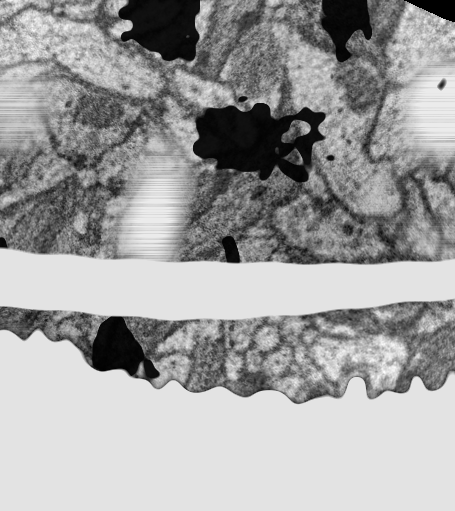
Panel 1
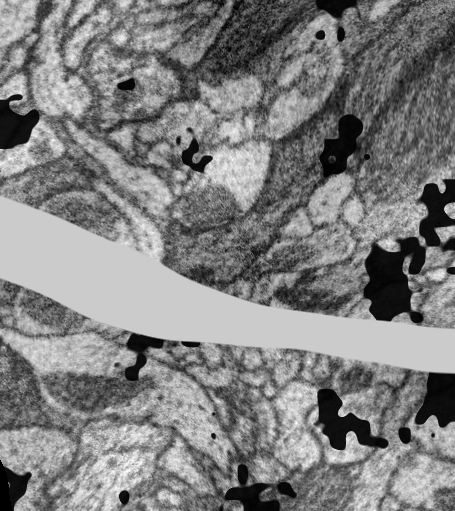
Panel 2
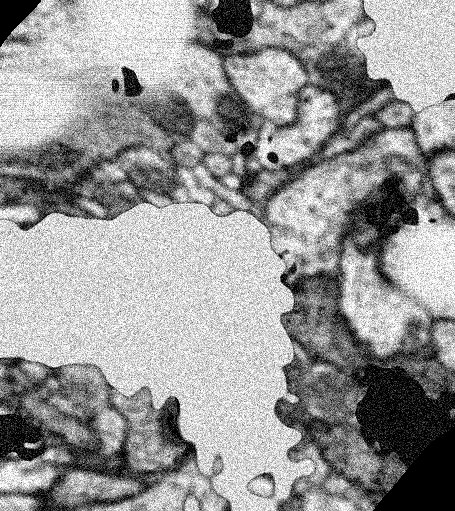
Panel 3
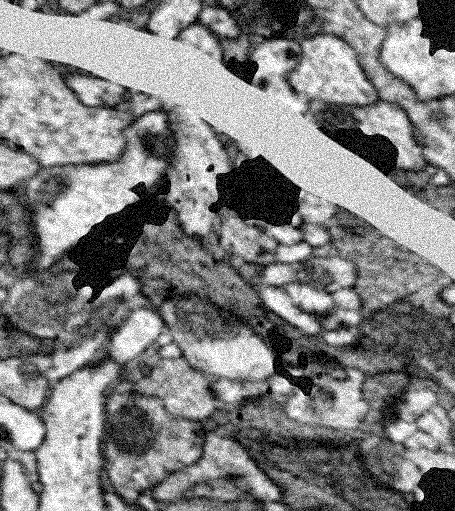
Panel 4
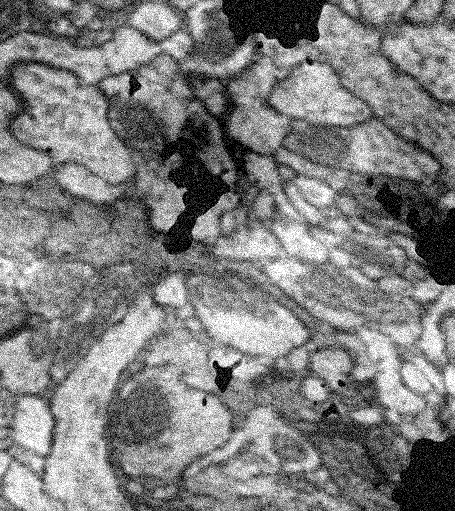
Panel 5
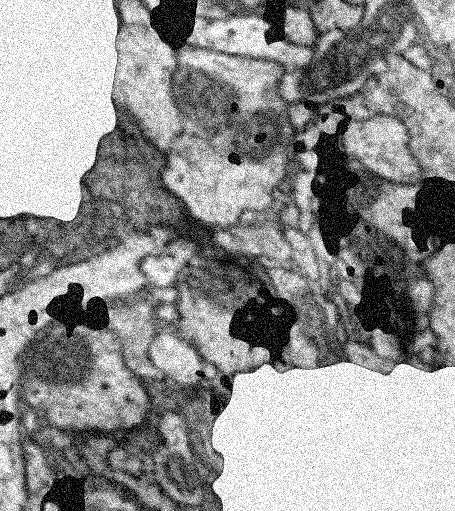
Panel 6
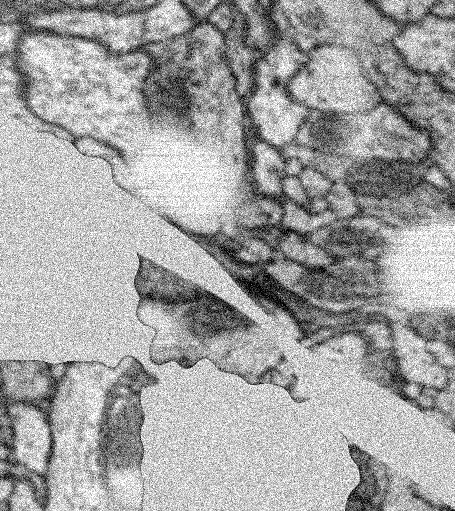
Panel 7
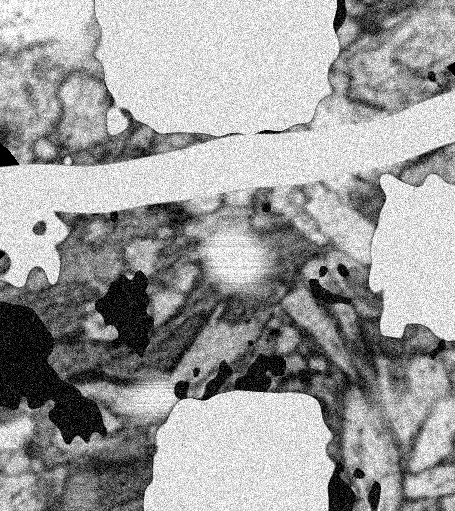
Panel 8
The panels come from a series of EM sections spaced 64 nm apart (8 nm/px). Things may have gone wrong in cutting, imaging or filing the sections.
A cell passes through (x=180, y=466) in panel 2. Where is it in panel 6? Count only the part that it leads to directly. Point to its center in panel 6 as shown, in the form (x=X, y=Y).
(x=297, y=25)

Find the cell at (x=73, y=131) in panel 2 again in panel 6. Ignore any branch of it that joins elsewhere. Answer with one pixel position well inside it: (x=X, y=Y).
(x=162, y=272)

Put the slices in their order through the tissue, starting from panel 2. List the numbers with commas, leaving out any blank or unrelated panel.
2, 8, 1, 4, 3, 7, 5, 6

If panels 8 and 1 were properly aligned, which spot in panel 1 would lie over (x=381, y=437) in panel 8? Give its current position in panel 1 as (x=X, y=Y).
(x=132, y=63)

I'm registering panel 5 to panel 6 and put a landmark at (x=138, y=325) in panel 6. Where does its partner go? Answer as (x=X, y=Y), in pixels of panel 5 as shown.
(x=183, y=347)

